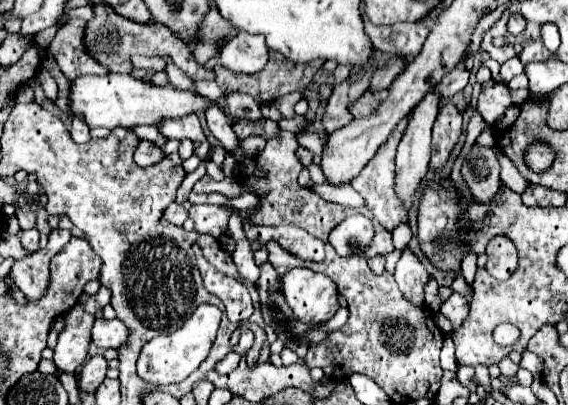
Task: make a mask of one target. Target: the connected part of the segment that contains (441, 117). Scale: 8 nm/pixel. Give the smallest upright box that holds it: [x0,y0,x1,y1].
[430,103,462,173]

